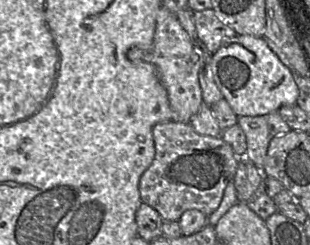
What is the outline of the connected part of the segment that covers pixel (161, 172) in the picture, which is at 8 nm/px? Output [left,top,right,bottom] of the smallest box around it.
[139,122,242,221]

